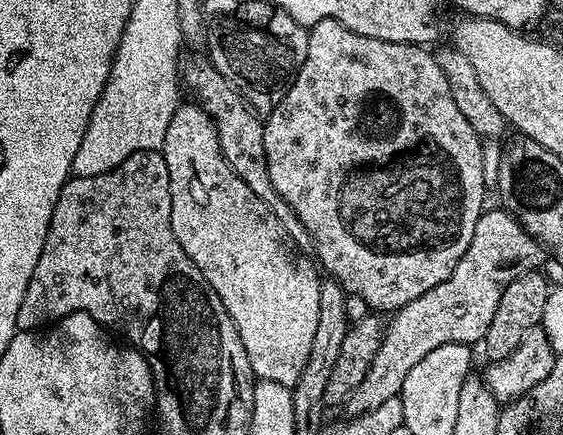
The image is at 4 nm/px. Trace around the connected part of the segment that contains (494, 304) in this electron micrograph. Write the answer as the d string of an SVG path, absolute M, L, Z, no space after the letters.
M504 208L497 210L486 209L479 216L475 224L475 236L471 236L471 244L467 252L463 252L463 260L455 264L455 272L443 280L443 284L435 284L431 292L423 292L419 300L411 300L403 308L399 308L388 319L385 327L385 335L379 344L379 352L375 352L375 360L371 360L371 368L367 370L367 376L363 378L363 384L349 397L347 410L350 415L366 414L371 408L379 408L386 400L398 397L403 388L403 380L407 380L407 372L432 352L434 348L440 348L443 344L463 344L472 347L473 342L480 343L485 337L487 328L491 328L491 319L495 317L495 308L499 308L499 296L520 274L528 274L544 267L547 261L547 251L537 239L525 231L517 219Z

